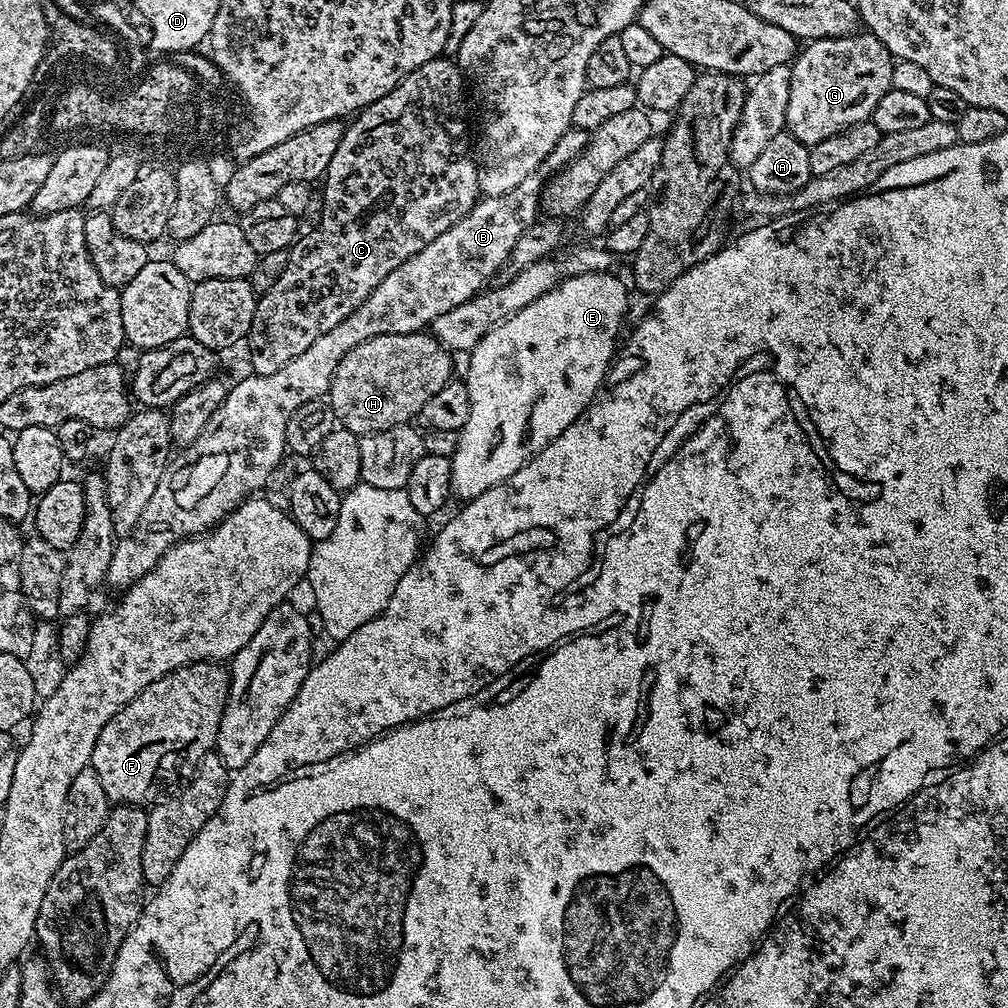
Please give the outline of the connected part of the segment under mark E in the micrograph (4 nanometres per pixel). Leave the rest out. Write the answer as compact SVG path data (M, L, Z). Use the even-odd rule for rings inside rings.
M607 271L567 277L554 290L542 294L542 298L530 302L530 306L518 310L518 314L514 314L508 320L503 320L498 327L490 330L473 346L467 357L467 360L469 359L468 376L466 375L468 393L470 394L470 418L466 418L466 426L460 429L456 437L456 449L450 457L452 461L452 491L457 497L461 496L461 501L473 500L478 494L482 494L486 490L498 486L506 478L510 478L510 474L514 474L533 456L537 456L551 440L558 438L558 434L562 434L562 430L566 430L566 426L573 424L588 409L588 405L595 400L596 393L605 383L608 369L613 363L612 351L617 351L618 348L615 335L618 334L620 324L625 323L624 311L628 308L629 285L627 283L624 285L618 277L612 275L611 271Z

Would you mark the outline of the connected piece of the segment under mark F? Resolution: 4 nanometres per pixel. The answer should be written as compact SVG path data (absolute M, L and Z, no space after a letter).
M203 660L187 664L150 682L142 694L102 726L90 767L98 774L113 805L151 805L161 795L167 760L172 764L192 759L199 762L215 749L229 683L230 672L223 663Z

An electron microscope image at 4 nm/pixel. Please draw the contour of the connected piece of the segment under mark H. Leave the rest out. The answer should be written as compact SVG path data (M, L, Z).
M421 330L410 334L382 334L354 346L338 366L328 387L327 401L331 404L339 427L355 432L357 436L367 436L370 432L390 430L399 424L407 424L419 417L422 406L432 395L438 394L442 386L453 379L453 353L436 341L435 336Z

